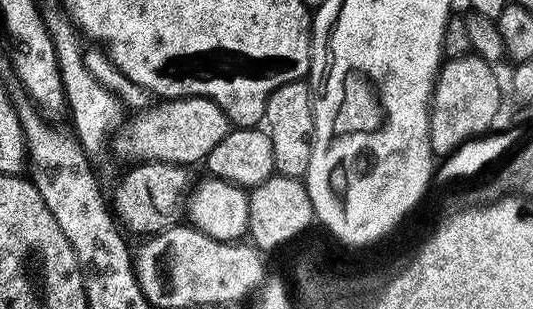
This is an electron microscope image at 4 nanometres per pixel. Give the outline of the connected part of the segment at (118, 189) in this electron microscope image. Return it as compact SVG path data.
M137 163L130 169L132 171L115 187L113 214L116 220L128 232L137 231L141 237L150 237L176 226L181 219L185 196L193 183L187 176L188 168L178 163Z

